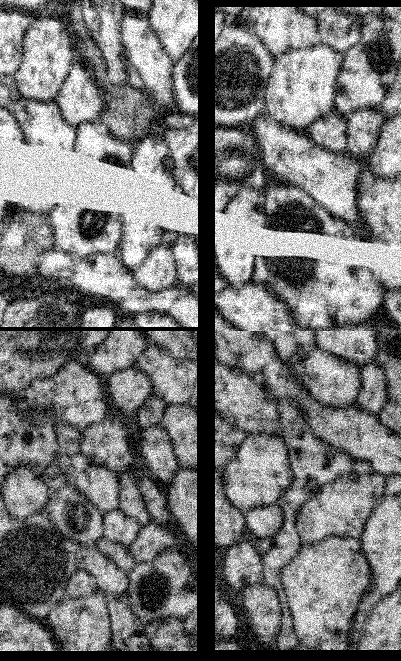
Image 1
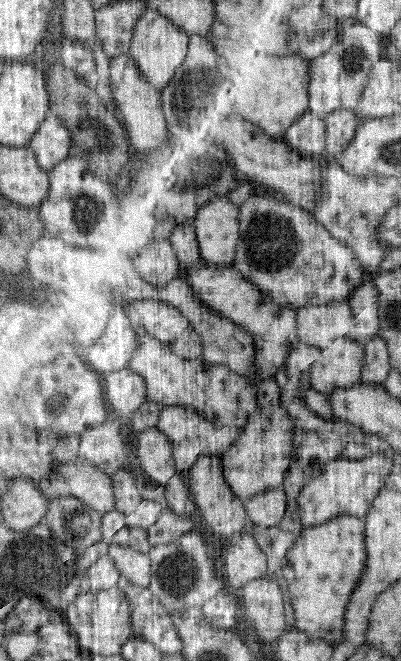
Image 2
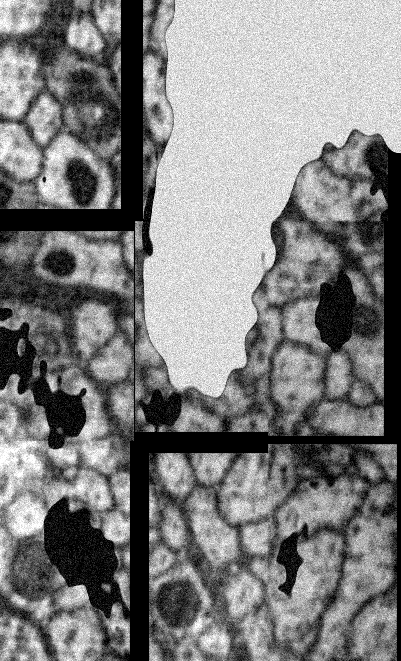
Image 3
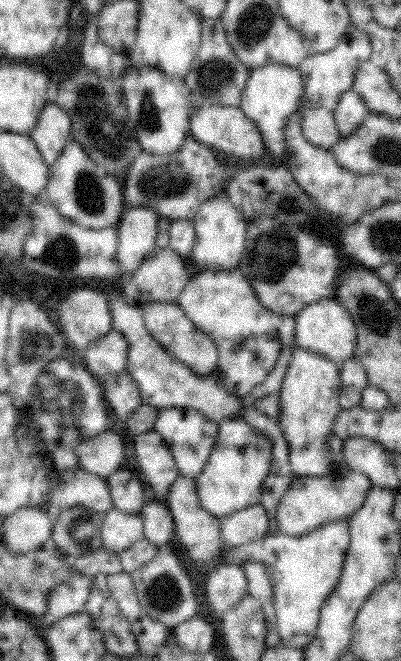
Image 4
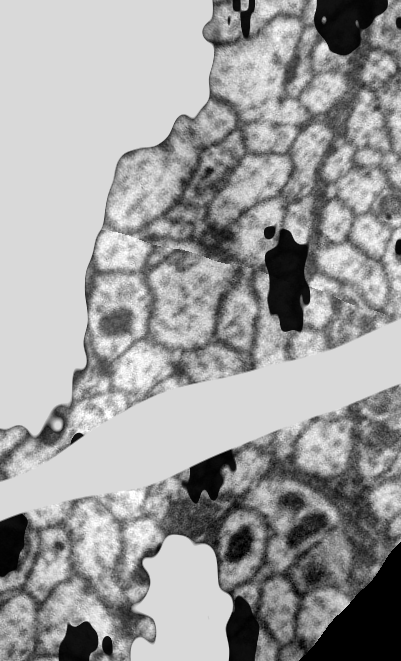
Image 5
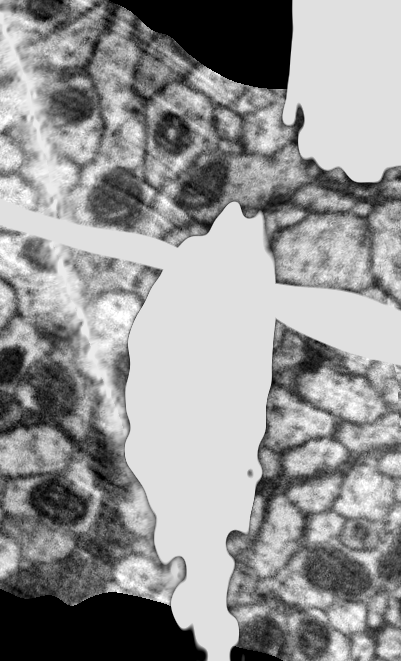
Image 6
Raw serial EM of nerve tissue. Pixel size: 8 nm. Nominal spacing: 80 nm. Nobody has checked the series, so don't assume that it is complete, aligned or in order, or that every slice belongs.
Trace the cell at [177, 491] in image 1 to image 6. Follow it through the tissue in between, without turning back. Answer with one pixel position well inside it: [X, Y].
[394, 428]

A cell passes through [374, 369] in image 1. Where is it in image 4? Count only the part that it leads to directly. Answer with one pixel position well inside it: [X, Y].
[353, 373]

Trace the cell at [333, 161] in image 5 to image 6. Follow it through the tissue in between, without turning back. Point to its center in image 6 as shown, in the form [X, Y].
[398, 462]

